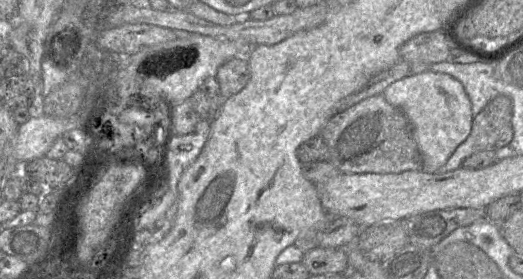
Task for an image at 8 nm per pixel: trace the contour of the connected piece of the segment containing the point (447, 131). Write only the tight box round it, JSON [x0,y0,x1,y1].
[382,69,473,173]

